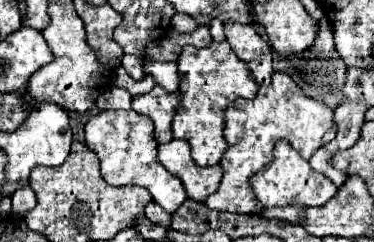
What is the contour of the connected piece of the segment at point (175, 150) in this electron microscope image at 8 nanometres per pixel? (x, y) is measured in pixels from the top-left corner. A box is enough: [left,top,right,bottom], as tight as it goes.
[158,140,222,202]

